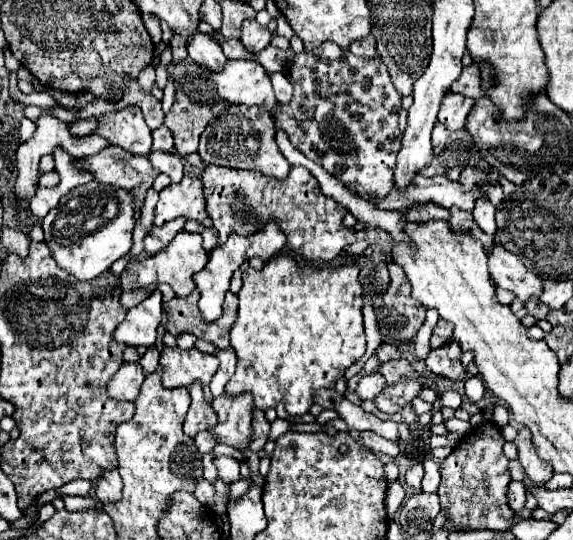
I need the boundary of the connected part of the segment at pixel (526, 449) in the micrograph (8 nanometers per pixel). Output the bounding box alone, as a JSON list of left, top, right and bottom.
[515,428,553,486]

